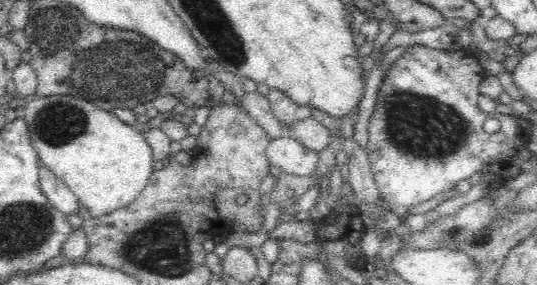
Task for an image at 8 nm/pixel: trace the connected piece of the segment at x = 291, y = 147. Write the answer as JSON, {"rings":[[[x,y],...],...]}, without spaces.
{"rings":[[[289,137],[273,139],[266,150],[266,158],[269,160],[271,167],[280,168],[282,173],[292,176],[311,176],[319,162],[319,154],[305,148],[303,144]]]}

